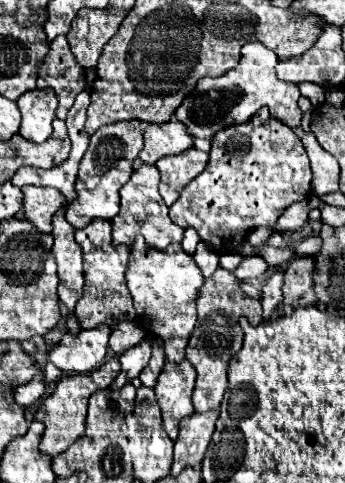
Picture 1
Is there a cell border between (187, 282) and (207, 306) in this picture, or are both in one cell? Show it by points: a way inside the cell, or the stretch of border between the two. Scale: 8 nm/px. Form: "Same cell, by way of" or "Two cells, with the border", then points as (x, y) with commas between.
Two cells, with the border (185, 359), (185, 351), (197, 322), (196, 300), (198, 299), (200, 288), (204, 285), (205, 278)

